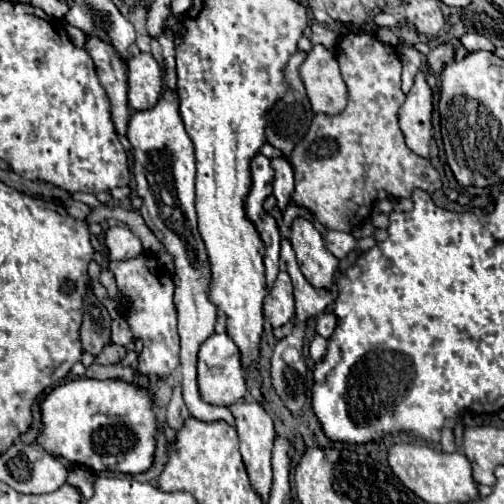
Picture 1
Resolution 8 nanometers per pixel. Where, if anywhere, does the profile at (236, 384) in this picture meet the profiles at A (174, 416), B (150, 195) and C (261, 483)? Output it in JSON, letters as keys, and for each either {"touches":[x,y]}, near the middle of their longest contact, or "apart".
{"A":"apart","B":{"touches":[197,377]},"C":{"touches":[234,402]}}

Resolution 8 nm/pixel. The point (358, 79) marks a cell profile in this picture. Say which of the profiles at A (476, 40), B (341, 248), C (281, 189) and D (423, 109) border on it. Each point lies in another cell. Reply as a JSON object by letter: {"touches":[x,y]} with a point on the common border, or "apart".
{"A":"apart","B":{"touches":[342,231]},"C":{"touches":[293,178]},"D":{"touches":[403,133]}}

